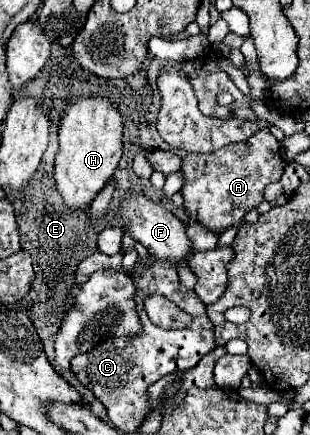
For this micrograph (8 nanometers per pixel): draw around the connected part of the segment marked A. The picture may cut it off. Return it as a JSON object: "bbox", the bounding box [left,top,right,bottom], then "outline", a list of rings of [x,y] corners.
{"bbox":[176,130,286,234],"outline":[[[258,130],[248,142],[226,146],[212,154],[190,154],[186,150],[176,150],[176,154],[184,162],[186,184],[182,196],[186,216],[214,234],[240,226],[250,206],[264,202],[266,186],[278,182],[286,166],[280,156],[280,142],[270,130]]]}

